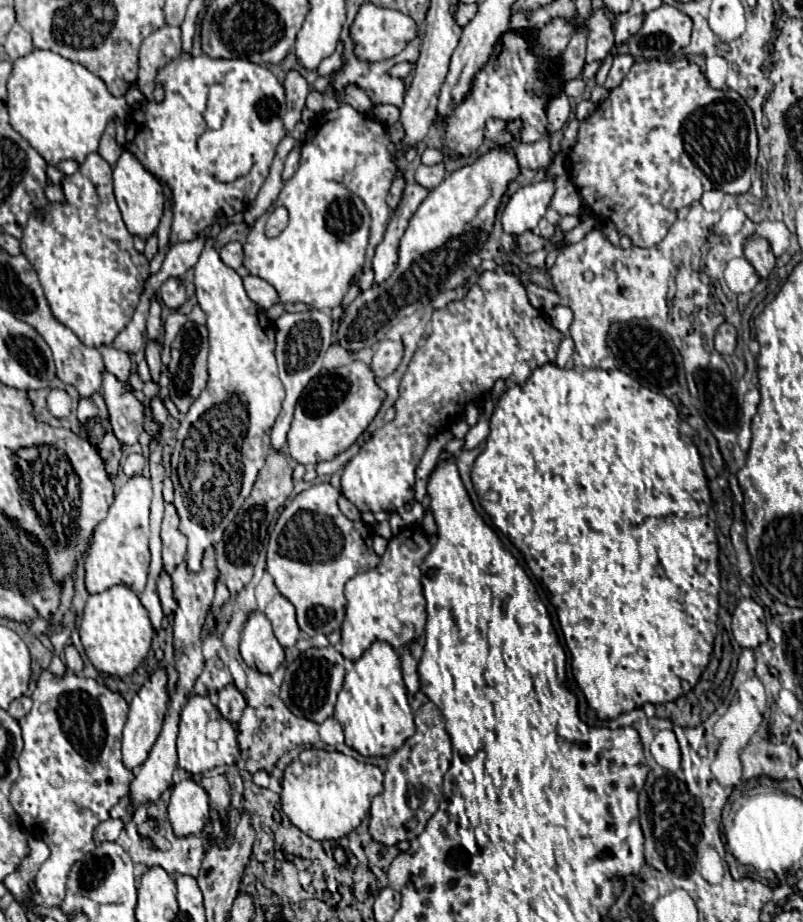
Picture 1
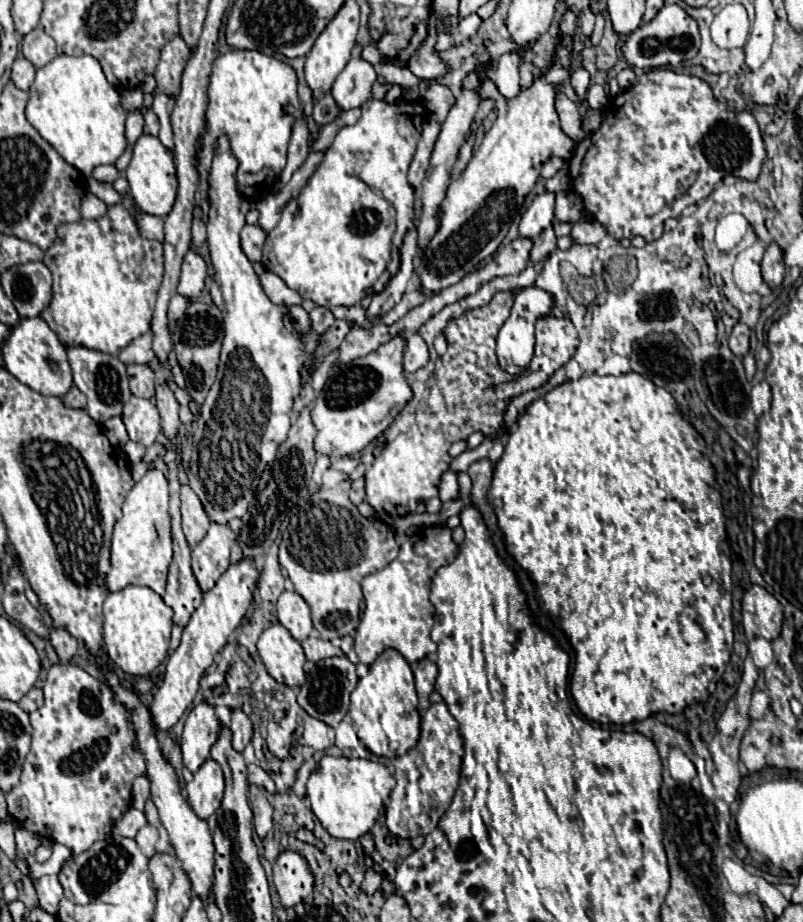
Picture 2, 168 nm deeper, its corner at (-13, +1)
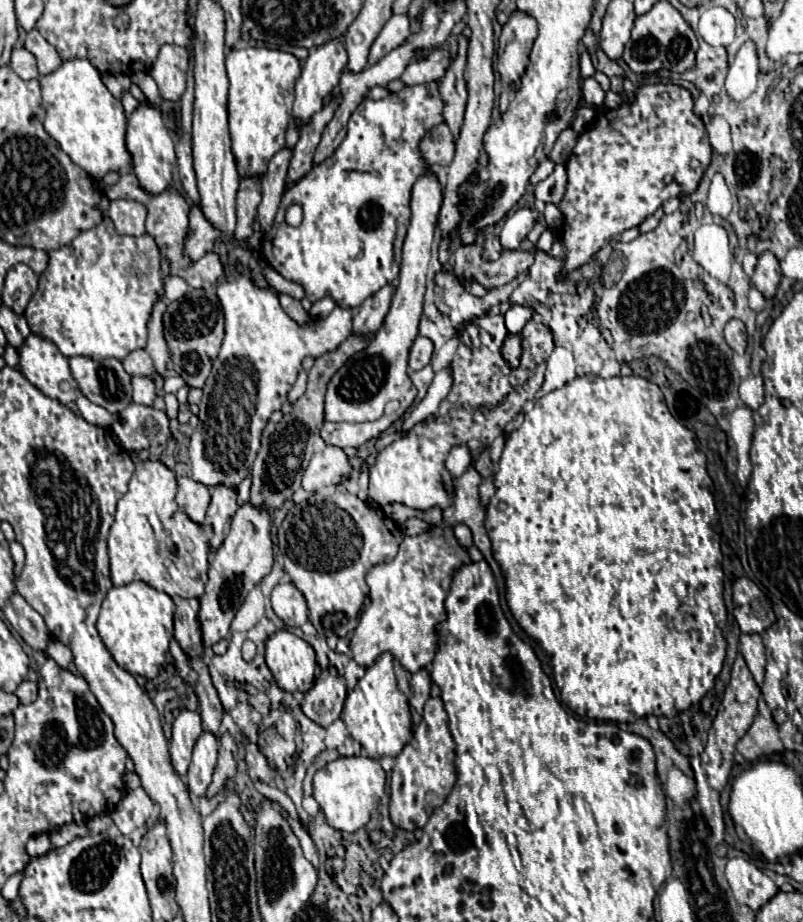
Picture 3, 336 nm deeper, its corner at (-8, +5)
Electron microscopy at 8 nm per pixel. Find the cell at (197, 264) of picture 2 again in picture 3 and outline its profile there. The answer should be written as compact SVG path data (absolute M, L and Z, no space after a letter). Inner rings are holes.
M194 204L190 210L190 232L186 238L186 254L192 260L198 260L208 252L208 248L210 250L214 248L214 242L218 238L220 238L220 230L214 224L208 224L200 204Z

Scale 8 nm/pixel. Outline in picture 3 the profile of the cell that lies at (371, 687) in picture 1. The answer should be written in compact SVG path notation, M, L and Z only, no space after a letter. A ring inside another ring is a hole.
M384 652L374 666L366 668L364 678L360 678L356 688L348 694L340 718L344 720L350 736L362 744L370 758L396 758L411 739L410 694L410 672L404 670L390 652Z

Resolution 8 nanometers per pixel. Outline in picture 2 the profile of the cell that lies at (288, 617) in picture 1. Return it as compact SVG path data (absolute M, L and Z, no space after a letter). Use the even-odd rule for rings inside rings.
M283 592L279 596L277 618L289 630L289 634L299 642L303 642L313 630L309 606L297 592Z

